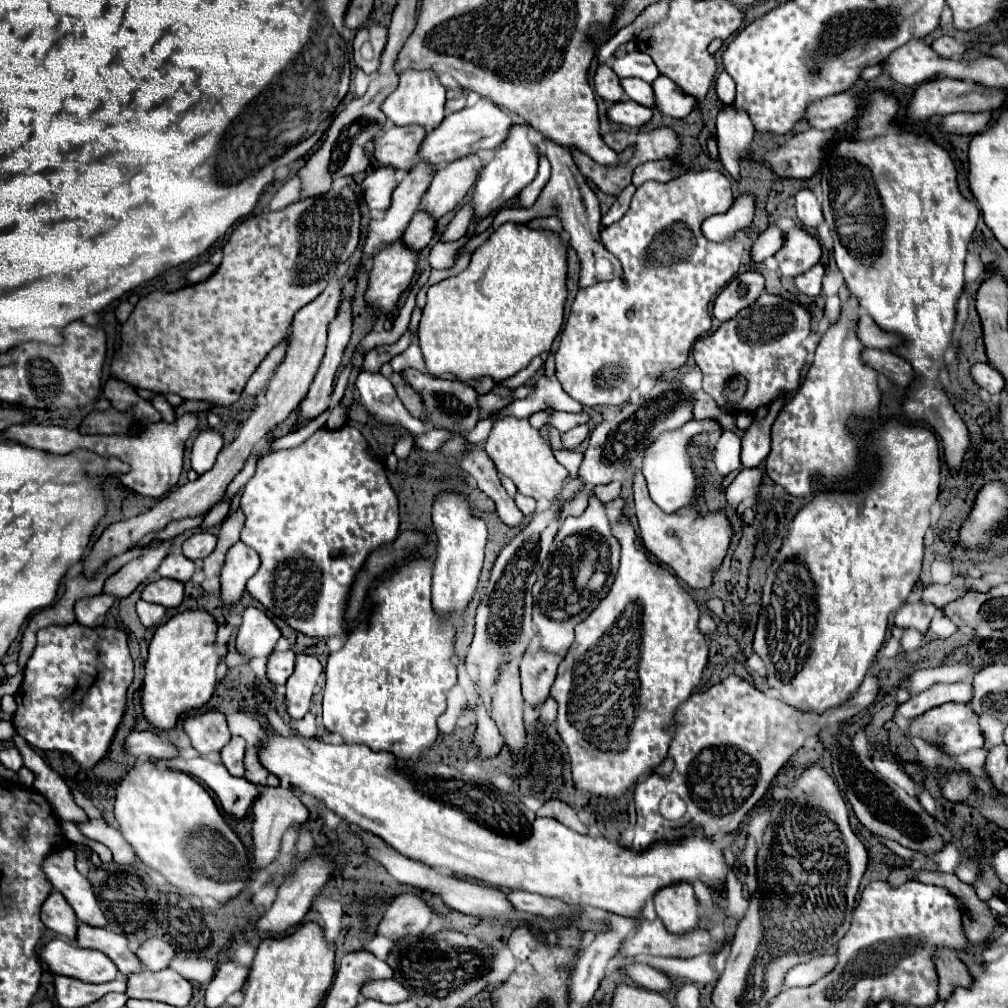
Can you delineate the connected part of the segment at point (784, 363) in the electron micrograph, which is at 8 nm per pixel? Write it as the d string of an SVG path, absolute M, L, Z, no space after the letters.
M764 292L752 306L740 310L736 318L724 322L714 334L696 340L694 360L704 372L704 392L708 392L718 406L724 406L722 388L730 378L744 376L748 380L748 390L738 410L754 412L758 406L776 400L780 392L796 390L800 384L800 370L806 362L804 340L808 334L810 314L804 306Z

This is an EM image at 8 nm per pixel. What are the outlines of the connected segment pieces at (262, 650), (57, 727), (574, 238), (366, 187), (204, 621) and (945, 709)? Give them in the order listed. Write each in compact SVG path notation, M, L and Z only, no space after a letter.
M252 606L244 610L244 622L236 636L236 650L240 652L240 656L244 656L246 660L268 658L278 638L280 630L264 612Z
M78 622L42 628L26 664L24 682L14 694L18 710L12 724L30 746L72 754L82 768L92 768L108 752L132 680L134 662L126 632L106 626L88 628Z
M544 140L544 154L546 158L550 160L552 164L552 176L548 180L548 184L544 186L544 190L540 192L536 204L528 210L516 210L516 208L502 208L496 212L492 224L488 226L488 230L476 234L474 238L470 238L466 242L466 252L474 252L482 242L486 242L486 238L490 238L490 234L494 230L498 230L504 222L516 222L516 224L522 224L526 220L532 220L532 218L538 218L538 216L552 216L552 206L558 204L560 206L560 212L558 212L558 218L562 220L568 236L570 236L570 244L574 246L574 250L578 252L578 258L580 258L580 288L586 288L586 286L592 286L600 280L610 280L610 278L618 278L620 276L620 262L616 260L614 254L610 254L602 240L600 240L600 206L598 206L598 198L596 194L592 192L592 188L588 186L588 180L580 174L580 170L576 168L568 148L562 148L562 146L556 146L554 142L548 142Z
M382 166L380 170L370 172L362 182L362 196L368 210L386 210L396 184L394 168Z
M188 610L172 616L158 626L146 660L146 678L142 682L140 700L144 720L158 730L172 730L180 716L202 708L216 686L216 666L220 656L214 650L216 622L208 612Z
M948 702L944 706L936 706L932 710L928 710L926 714L914 718L908 732L906 732L906 738L908 740L922 738L926 744L940 746L938 750L944 754L950 754L950 756L958 756L968 750L984 746L984 736L978 726L976 714L972 714L972 708L968 704L952 704L952 702Z

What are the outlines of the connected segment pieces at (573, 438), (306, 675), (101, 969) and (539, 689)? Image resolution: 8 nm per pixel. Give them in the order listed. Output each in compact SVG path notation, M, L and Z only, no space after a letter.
M586 424L576 426L576 428L562 434L562 446L564 448L578 448L586 436L588 436L588 426Z
M308 654L296 656L294 672L286 682L286 706L288 706L288 714L294 720L304 718L304 714L308 712L314 686L322 672L324 668L314 656Z
M62 940L44 944L40 948L40 960L46 962L54 974L72 976L92 984L116 980L120 974L106 954L100 954L98 950L84 950Z
M538 650L538 654L526 654L520 664L520 678L522 678L522 696L524 702L532 708L540 708L546 698L548 690L556 678L556 666L560 664L562 654L548 654Z

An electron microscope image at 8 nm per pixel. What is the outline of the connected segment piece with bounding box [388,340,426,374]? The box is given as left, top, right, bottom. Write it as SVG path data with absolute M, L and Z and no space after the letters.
M414 340L414 342L410 342L410 346L408 346L402 354L394 356L388 364L392 366L392 370L394 370L394 372L400 372L402 368L412 366L412 368L416 368L416 370L420 370L420 372L424 372L424 374L426 374L424 360L422 360L422 352L420 352L420 348L418 348L416 340Z

